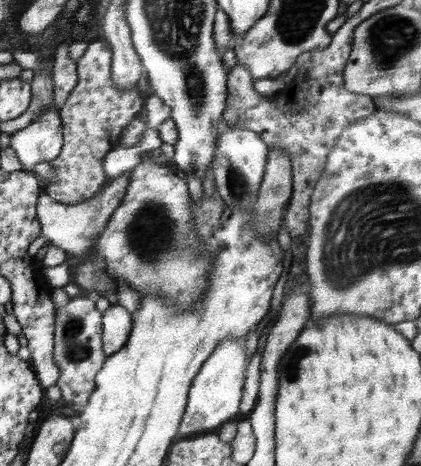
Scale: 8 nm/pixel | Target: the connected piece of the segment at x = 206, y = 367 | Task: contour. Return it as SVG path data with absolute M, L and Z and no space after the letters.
M238 340L222 341L202 365L201 372L193 381L193 386L189 390L188 408L185 410L176 441L184 439L185 436L212 432L212 428L230 422L230 418L238 412L240 394L244 394L244 370L248 370L244 344L238 344Z

